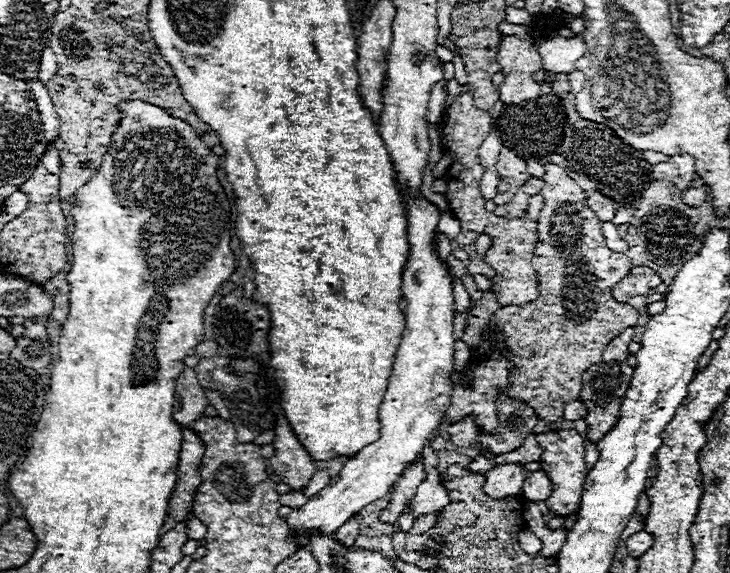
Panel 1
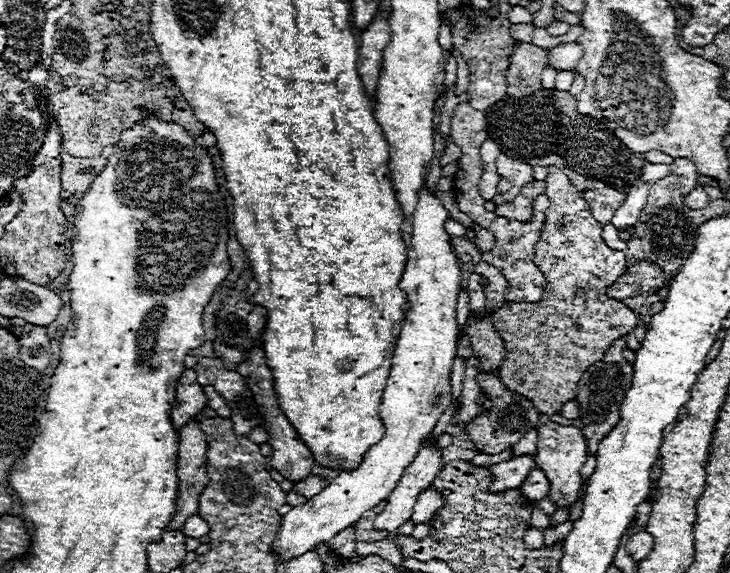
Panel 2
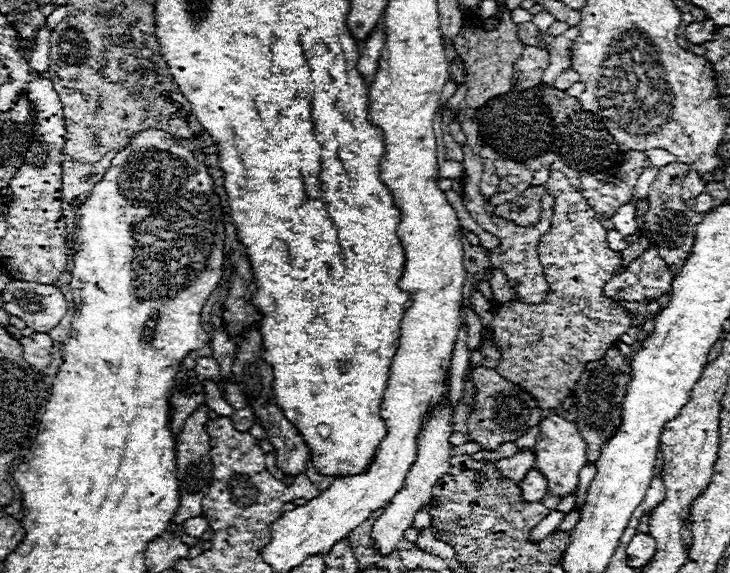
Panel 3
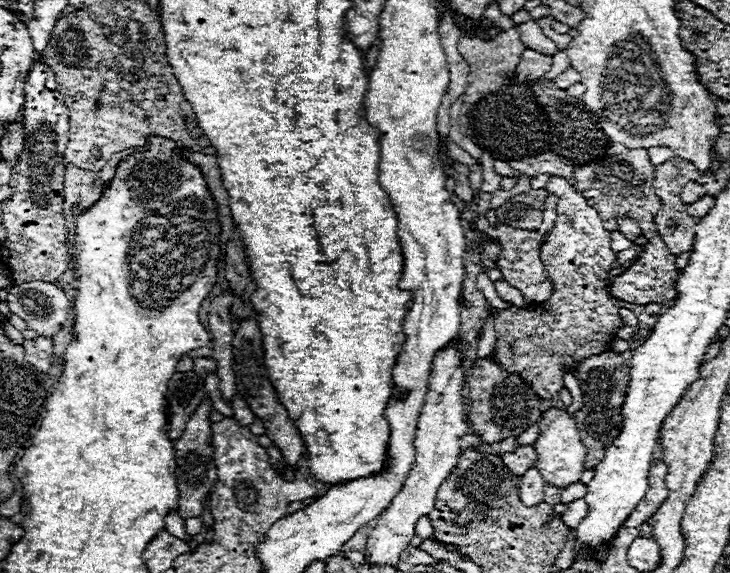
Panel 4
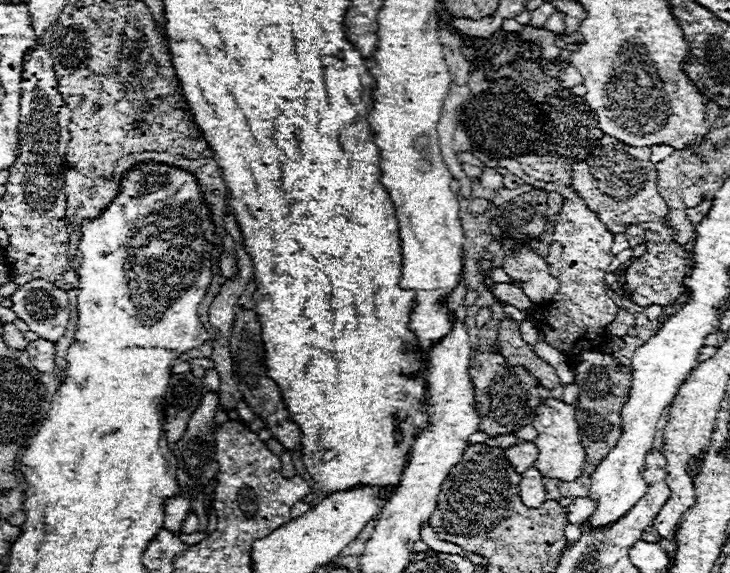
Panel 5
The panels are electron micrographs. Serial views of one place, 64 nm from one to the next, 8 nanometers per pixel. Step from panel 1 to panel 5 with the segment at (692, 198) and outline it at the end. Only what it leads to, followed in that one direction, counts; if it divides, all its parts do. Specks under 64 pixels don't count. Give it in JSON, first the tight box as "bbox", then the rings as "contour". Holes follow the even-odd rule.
{"bbox":[686,198,712,226],"contour":[[[704,198],[704,200],[702,200],[702,204],[698,204],[698,206],[694,206],[694,208],[688,208],[688,210],[686,210],[688,220],[692,220],[692,224],[694,224],[694,226],[698,226],[698,224],[702,222],[702,218],[708,214],[708,210],[710,210],[710,208],[712,208],[712,200]]]}

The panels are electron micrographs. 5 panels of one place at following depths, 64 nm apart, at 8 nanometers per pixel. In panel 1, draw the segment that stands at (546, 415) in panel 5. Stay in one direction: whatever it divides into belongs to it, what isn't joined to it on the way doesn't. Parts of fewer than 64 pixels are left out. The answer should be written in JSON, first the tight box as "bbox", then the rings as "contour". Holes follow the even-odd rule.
{"bbox":[536,430,588,518],"contour":[[[550,430],[546,434],[538,434],[536,440],[542,448],[540,466],[544,468],[544,472],[548,472],[548,478],[552,480],[552,494],[546,500],[546,506],[552,512],[552,516],[566,518],[578,510],[582,484],[588,474],[588,468],[584,462],[584,454],[586,454],[584,440],[580,438],[580,434],[576,430]]]}

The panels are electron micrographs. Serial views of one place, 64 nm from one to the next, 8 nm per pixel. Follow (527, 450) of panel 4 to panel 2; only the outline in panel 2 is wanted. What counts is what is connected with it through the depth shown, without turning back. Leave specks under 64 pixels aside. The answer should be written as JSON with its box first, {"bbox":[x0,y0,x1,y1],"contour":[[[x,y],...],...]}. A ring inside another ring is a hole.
{"bbox":[490,456,534,492],"contour":[[[520,456],[514,460],[506,460],[500,464],[490,466],[490,472],[494,476],[490,484],[490,492],[506,492],[506,490],[518,490],[520,484],[528,478],[528,472],[532,472],[534,460],[530,456]]]}

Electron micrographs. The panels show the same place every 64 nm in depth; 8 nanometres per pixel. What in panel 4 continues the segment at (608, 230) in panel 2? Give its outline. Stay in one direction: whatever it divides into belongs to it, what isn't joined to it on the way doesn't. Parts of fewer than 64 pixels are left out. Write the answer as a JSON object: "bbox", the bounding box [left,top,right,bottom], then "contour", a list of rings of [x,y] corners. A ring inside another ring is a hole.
{"bbox":[610,230,632,252],"contour":[[[616,230],[616,232],[610,232],[610,238],[612,238],[610,248],[612,248],[614,252],[622,252],[622,250],[626,250],[626,248],[630,248],[630,246],[632,246],[632,242],[630,242],[630,240],[626,240],[618,230]]]}

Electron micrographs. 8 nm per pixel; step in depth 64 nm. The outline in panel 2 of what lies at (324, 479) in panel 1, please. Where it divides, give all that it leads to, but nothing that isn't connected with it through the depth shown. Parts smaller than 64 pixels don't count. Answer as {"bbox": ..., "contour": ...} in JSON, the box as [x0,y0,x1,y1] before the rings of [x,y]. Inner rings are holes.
{"bbox":[294,476,324,498],"contour":[[[308,476],[306,480],[302,480],[300,484],[294,486],[294,490],[306,498],[312,498],[314,494],[318,494],[324,488],[324,478],[320,476]]]}

